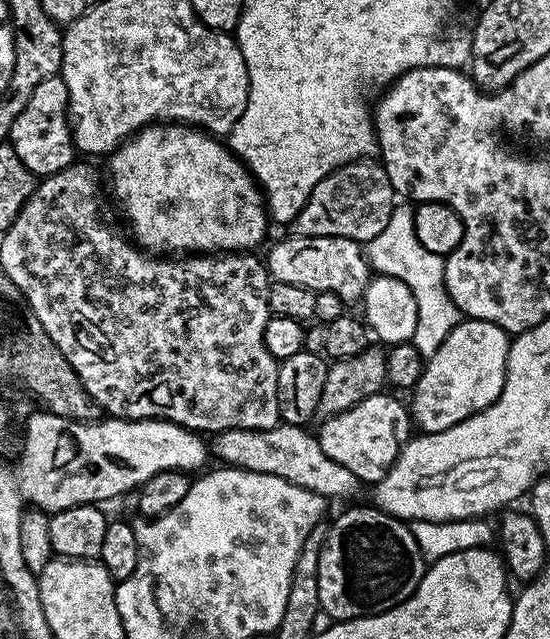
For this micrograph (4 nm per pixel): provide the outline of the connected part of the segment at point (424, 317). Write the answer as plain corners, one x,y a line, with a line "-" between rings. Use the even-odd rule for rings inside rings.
400,202
393,207
390,222
386,222
386,230
382,230
378,238
367,241
366,255
371,267
379,275
398,278
398,282
406,282
406,286
410,286
414,302
418,306
418,326
410,342
420,356
433,356
438,346
442,346
446,337
456,329
462,319
462,313
446,288
445,257
426,250
426,246
422,246
422,242
418,240
416,214
411,203

